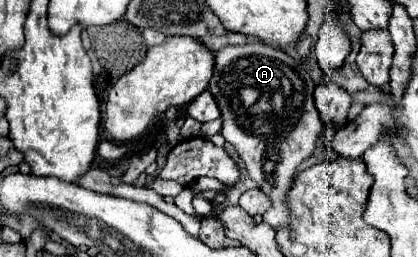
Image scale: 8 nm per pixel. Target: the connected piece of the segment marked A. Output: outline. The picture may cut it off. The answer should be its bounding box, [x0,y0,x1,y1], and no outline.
[209,42,325,228]

